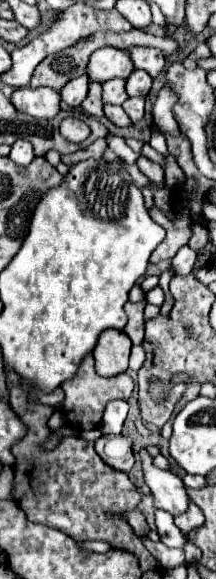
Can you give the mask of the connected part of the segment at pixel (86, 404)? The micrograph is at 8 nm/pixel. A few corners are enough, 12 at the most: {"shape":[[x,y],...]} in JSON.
{"shape":[[92,354],[64,382],[60,412],[78,430],[94,430],[106,404],[128,400],[128,374],[98,376]]}

